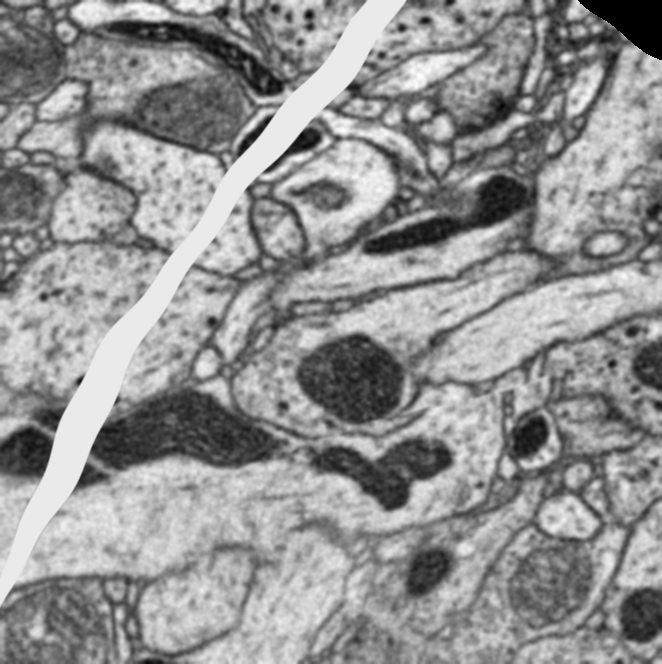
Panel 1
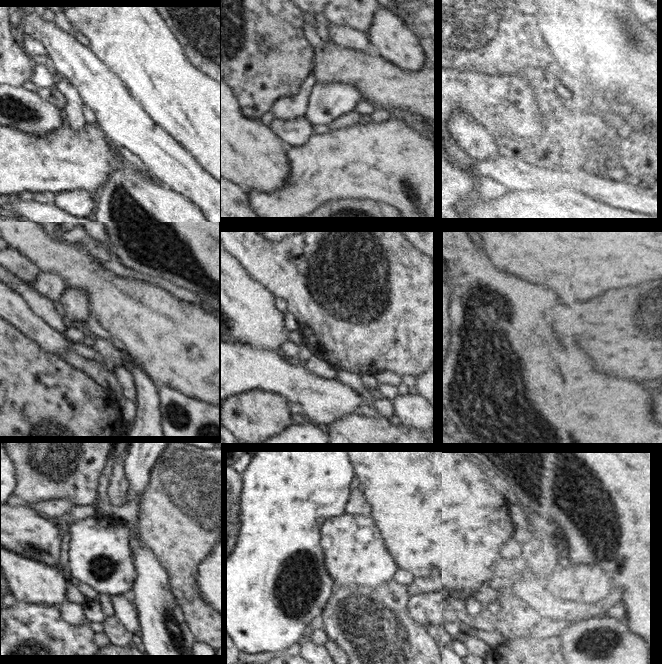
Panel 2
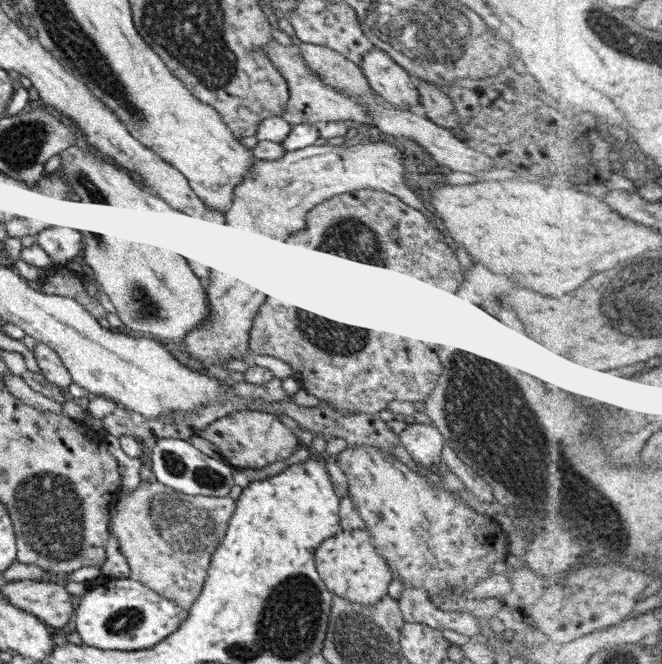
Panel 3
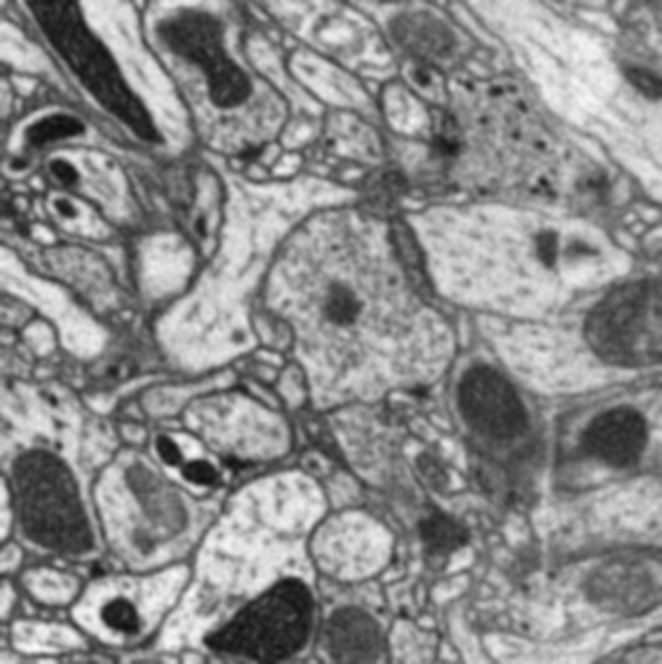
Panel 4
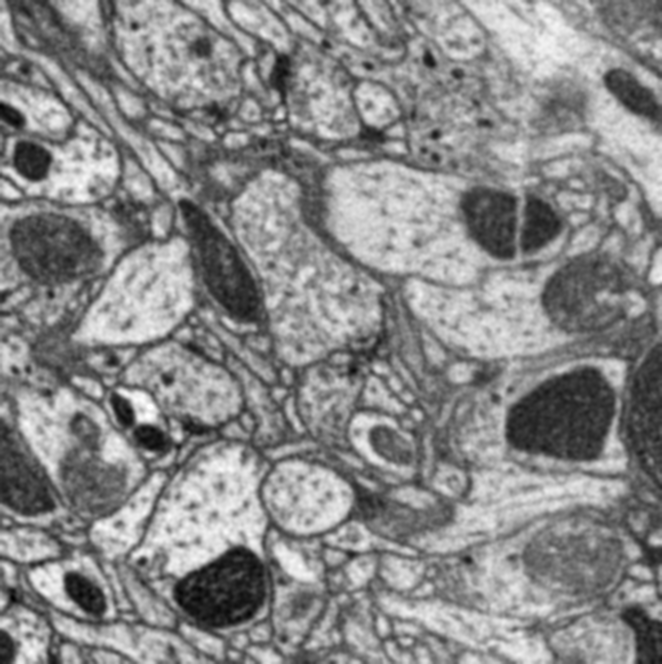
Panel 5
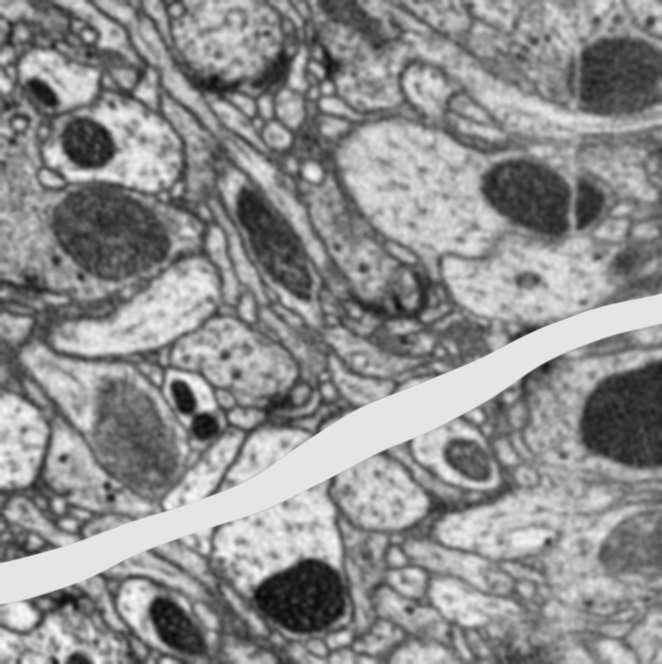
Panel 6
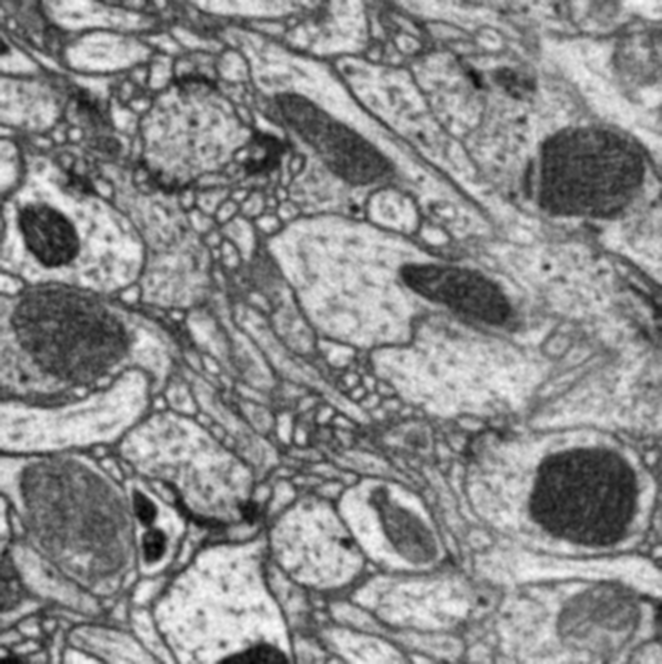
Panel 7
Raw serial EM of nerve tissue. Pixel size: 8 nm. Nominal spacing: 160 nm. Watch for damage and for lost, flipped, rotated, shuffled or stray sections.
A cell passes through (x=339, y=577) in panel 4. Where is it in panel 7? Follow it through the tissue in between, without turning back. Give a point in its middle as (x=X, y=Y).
(x=307, y=540)

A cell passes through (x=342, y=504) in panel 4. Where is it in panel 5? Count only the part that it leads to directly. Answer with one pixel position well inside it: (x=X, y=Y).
(x=270, y=425)

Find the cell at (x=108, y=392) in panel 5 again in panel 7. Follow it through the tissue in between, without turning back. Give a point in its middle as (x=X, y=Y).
(x=158, y=527)

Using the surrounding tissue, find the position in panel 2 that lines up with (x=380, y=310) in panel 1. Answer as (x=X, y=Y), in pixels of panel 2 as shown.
(x=281, y=289)

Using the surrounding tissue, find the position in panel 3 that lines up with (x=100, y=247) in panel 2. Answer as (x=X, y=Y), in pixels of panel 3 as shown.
(x=85, y=306)

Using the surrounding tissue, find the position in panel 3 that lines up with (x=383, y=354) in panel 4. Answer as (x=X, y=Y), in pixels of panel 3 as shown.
(x=380, y=366)

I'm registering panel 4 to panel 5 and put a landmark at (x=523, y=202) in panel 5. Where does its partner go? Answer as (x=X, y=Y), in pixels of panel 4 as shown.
(x=563, y=231)

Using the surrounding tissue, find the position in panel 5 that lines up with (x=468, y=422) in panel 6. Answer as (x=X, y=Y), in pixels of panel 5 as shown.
(x=396, y=415)

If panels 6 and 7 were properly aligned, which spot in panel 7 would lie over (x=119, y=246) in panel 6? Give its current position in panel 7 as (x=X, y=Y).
(x=77, y=346)

